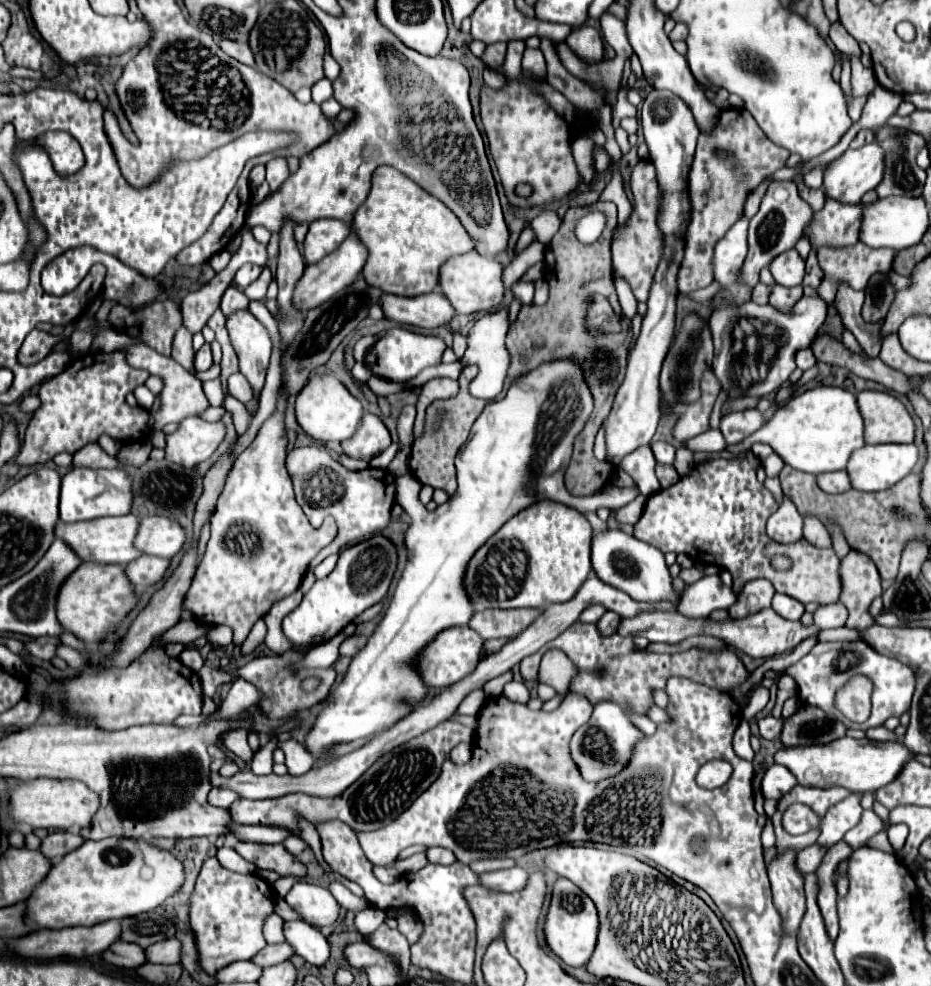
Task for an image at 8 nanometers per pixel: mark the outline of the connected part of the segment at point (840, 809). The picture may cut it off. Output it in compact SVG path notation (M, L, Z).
M852 793L846 799L842 799L840 803L832 805L826 815L820 821L820 839L818 843L822 847L826 845L834 845L842 839L842 835L846 831L850 831L852 827L858 825L860 817L862 817L862 805L860 805L862 795Z

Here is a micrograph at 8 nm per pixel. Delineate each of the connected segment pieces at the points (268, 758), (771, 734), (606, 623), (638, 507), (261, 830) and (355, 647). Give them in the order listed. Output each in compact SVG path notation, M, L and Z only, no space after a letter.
M272 737L260 751L258 751L258 755L254 755L254 759L252 759L252 773L254 775L268 775L268 773L272 773L272 751L274 751L274 743L276 743L278 739L276 737Z
M768 715L768 717L764 717L764 719L758 721L760 735L762 735L764 739L768 739L768 741L774 741L774 739L780 737L782 725L784 725L784 719L776 719L776 717L772 717L772 715Z
M608 611L608 613L598 621L598 629L600 629L604 635L610 635L610 633L616 631L618 623L620 623L620 617L614 615L612 611Z
M638 495L632 503L628 503L626 507L622 507L622 509L616 511L616 521L634 525L634 523L640 519L640 515L642 515L642 507L644 507L644 503L646 503L646 497Z
M234 823L232 835L238 841L254 841L254 843L280 843L290 833L280 827L264 827L264 825L238 825Z
M354 635L354 637L346 639L346 641L340 645L340 655L342 655L342 657L354 657L364 645L366 645L366 637Z

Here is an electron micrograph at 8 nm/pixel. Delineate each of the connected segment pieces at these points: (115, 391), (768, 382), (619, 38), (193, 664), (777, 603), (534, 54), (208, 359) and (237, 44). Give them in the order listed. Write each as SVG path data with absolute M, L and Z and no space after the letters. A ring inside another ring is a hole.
M122 351L112 353L88 352L60 373L40 385L42 405L28 423L24 445L18 455L20 465L46 463L56 453L76 453L84 445L106 433L118 441L136 441L148 435L148 411L128 407L126 395L148 379L146 369L131 367ZM114 361L116 365L114 365ZM119 361L119 362L118 362Z
M802 297L788 313L770 305L756 305L752 301L738 307L730 301L722 301L710 315L716 349L712 371L720 381L722 391L728 393L728 399L758 399L778 391L796 369L796 353L812 345L826 319L826 307L828 305L820 297Z
M606 11L600 17L600 25L602 25L602 35L604 35L606 43L610 43L614 47L614 51L616 51L616 55L620 59L628 61L634 51L630 47L630 41L626 39L626 25L624 25L624 21Z
M186 647L186 649L178 655L178 659L180 659L186 667L190 667L192 671L200 671L200 667L202 667L202 663L204 663L196 647Z
M776 593L774 599L772 599L772 609L784 617L784 619L790 619L790 621L798 621L804 613L804 605L800 605L800 601L794 601L782 593Z
M526 49L522 59L522 69L532 73L536 79L546 79L546 61L540 49Z
M204 343L200 351L196 351L196 357L194 357L194 367L198 371L206 371L208 367L212 365L212 353L210 353L210 345Z
M220 39L218 43L230 57L234 57L236 61L244 63L244 65L250 65L254 67L256 61L254 61L254 55L250 51L250 45L246 41L228 41L228 39Z

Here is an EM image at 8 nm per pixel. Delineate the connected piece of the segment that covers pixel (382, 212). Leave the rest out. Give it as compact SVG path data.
M380 167L372 177L372 191L368 201L358 209L354 215L352 227L356 229L356 235L370 251L370 257L366 261L366 267L362 271L364 279L370 285L380 287L384 293L402 295L402 297L416 297L424 293L432 293L438 289L440 281L440 267L456 255L464 255L474 249L474 239L470 233L466 233L464 225L458 221L458 217L448 209L442 201L438 201L434 195L424 191L418 183L408 179L404 173L392 169L392 167Z

